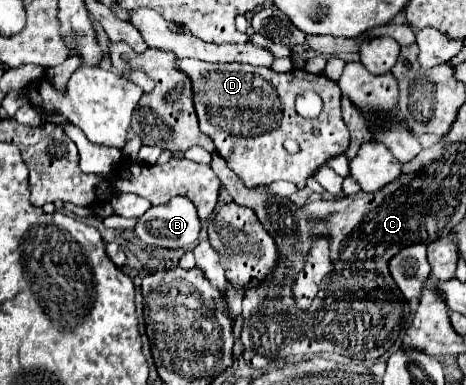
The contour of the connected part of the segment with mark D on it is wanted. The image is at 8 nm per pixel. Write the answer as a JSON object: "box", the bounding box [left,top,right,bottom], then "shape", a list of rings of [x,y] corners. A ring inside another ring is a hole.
{"box":[176,58,350,190],"shape":[[[194,58],[176,60],[176,70],[188,74],[192,82],[192,98],[200,130],[212,138],[218,154],[246,186],[262,186],[262,184],[272,184],[276,180],[288,180],[302,190],[306,178],[312,176],[318,166],[326,164],[332,156],[344,154],[348,148],[350,136],[340,114],[340,96],[342,96],[340,88],[336,86],[336,82],[324,78],[322,74],[318,76],[306,70],[276,74],[270,68],[252,68],[250,64],[210,64]],[[304,90],[318,92],[324,102],[324,108],[316,120],[306,120],[298,116],[298,112],[294,110],[294,100]],[[288,138],[300,144],[300,150],[296,154],[290,154],[284,148],[284,140]]]}

